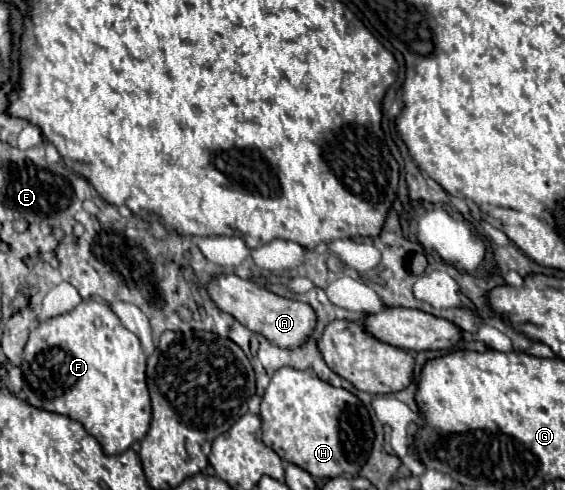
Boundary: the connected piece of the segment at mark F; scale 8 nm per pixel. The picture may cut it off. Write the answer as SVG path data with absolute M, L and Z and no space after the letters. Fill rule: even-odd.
M94 300L80 302L74 310L40 322L24 348L24 386L20 396L42 410L66 414L78 420L94 436L106 454L122 454L148 432L152 406L146 383L146 354L136 334L124 328L110 306Z

